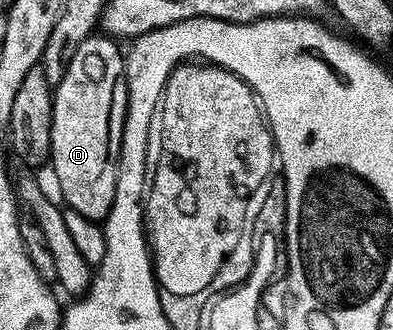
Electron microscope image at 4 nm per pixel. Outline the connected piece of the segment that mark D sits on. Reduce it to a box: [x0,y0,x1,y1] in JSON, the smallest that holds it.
[49,33,127,221]

